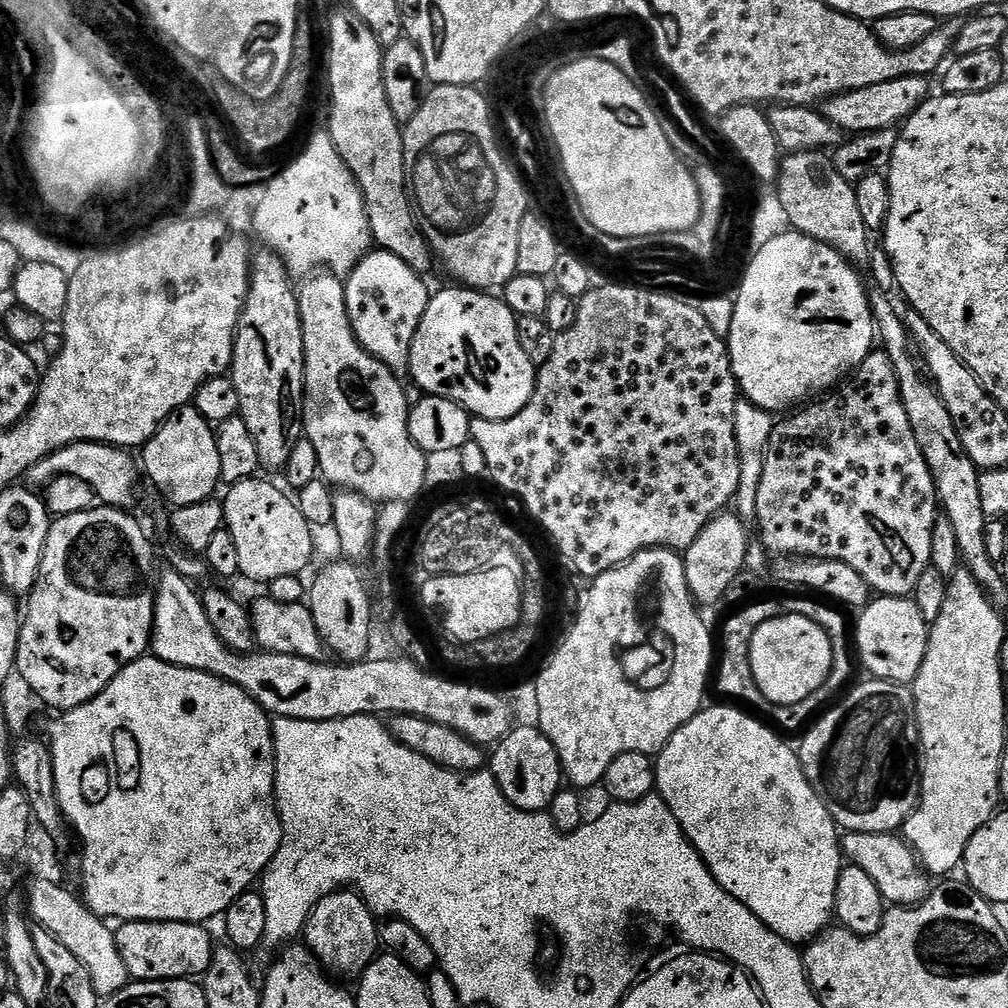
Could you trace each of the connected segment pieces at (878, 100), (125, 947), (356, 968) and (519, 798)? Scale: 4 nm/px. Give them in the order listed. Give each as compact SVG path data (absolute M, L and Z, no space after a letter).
M903 76L890 82L878 82L878 86L866 86L862 90L843 92L823 101L824 117L834 122L844 134L859 134L862 132L881 132L884 128L896 128L929 99L929 81L922 76Z
M125 920L114 933L118 952L133 981L182 980L203 977L210 966L214 943L212 944L212 936L206 929L204 924Z
M355 890L332 892L314 907L302 933L307 947L329 973L359 978L372 965L381 947L377 917Z
M516 726L507 736L503 736L491 749L490 771L502 794L506 794L506 798L523 812L540 814L543 808L544 811L551 809L554 798L562 791L560 759L550 738L546 738L546 734L536 726Z

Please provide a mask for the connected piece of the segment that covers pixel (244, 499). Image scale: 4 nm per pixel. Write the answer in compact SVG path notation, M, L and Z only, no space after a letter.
M260 479L231 485L227 489L228 497L223 497L222 503L224 527L234 537L238 549L240 576L267 586L274 578L304 574L312 560L314 530L306 518L302 518L295 499L283 487L275 488L270 481Z

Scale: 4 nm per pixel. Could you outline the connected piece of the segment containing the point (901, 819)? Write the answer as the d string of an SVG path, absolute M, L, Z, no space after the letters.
M868 678L865 684L854 688L832 706L837 708L829 707L823 713L825 716L821 715L803 733L804 741L798 744L800 764L810 786L814 786L826 810L830 810L841 829L892 834L903 829L912 811L920 804L922 764L918 759L920 727L916 721L916 699L912 696L911 687L889 680Z

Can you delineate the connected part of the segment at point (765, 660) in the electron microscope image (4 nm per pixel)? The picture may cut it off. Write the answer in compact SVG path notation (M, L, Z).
M783 614L773 615L752 635L752 641L748 647L750 654L750 666L754 674L754 682L758 690L770 702L790 706L791 704L803 704L811 701L812 695L819 690L823 684L828 683L828 677L832 674L832 637L818 626L806 614Z

